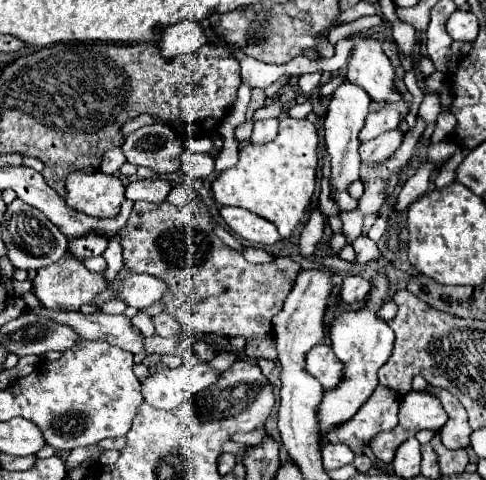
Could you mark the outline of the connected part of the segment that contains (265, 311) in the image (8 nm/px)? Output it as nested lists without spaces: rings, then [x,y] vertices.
[[[190,199],[186,205],[176,207],[166,201],[162,203],[146,203],[136,201],[132,215],[122,229],[122,249],[124,249],[124,263],[134,273],[148,273],[154,277],[162,277],[168,283],[168,293],[164,295],[166,313],[178,315],[182,323],[182,333],[162,339],[148,339],[146,349],[150,353],[172,355],[180,343],[180,339],[196,333],[214,333],[220,337],[244,337],[246,339],[246,357],[250,359],[276,359],[276,345],[274,345],[274,329],[272,317],[282,309],[284,299],[288,297],[296,275],[300,273],[300,263],[290,257],[276,257],[270,263],[252,265],[248,263],[236,249],[224,245],[212,231],[212,217],[194,201]]]

